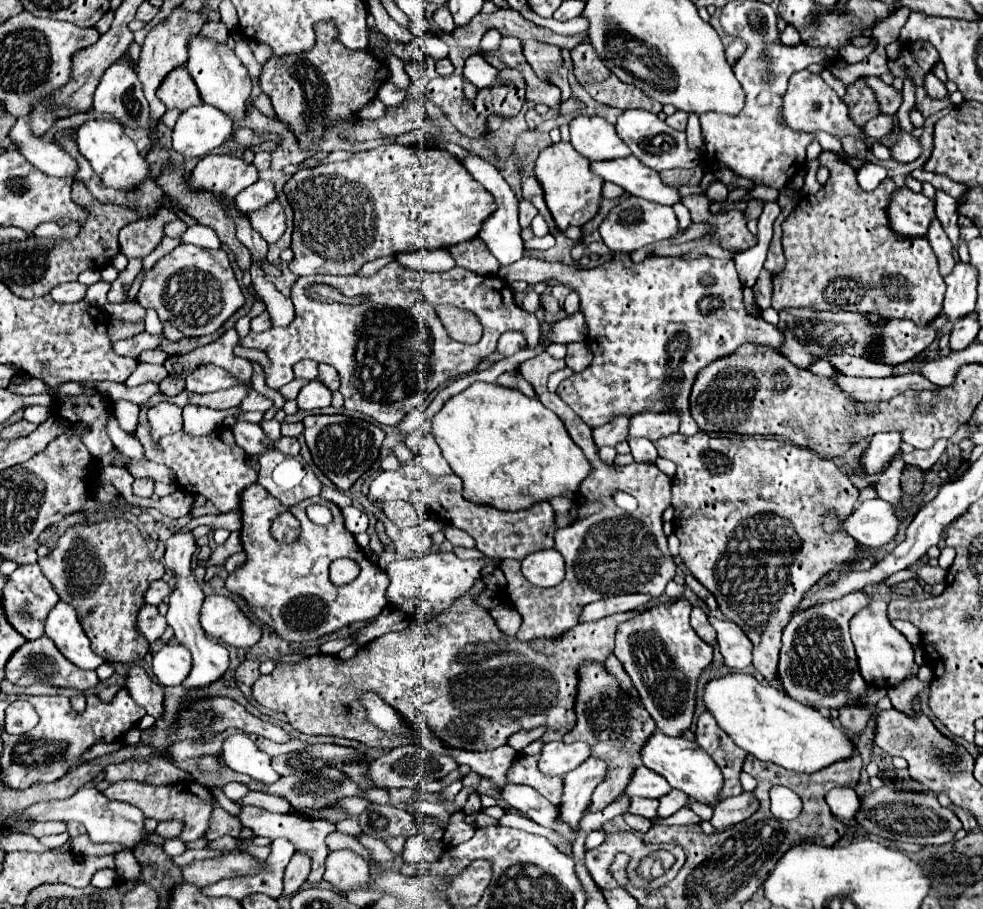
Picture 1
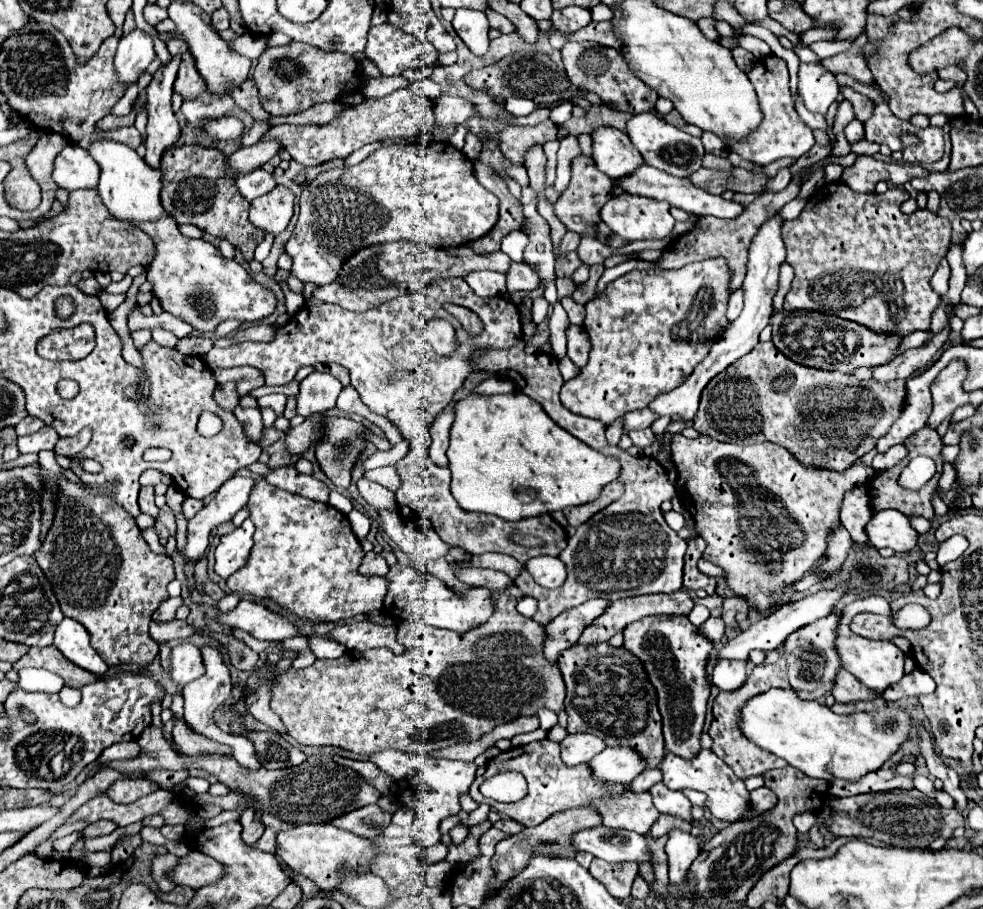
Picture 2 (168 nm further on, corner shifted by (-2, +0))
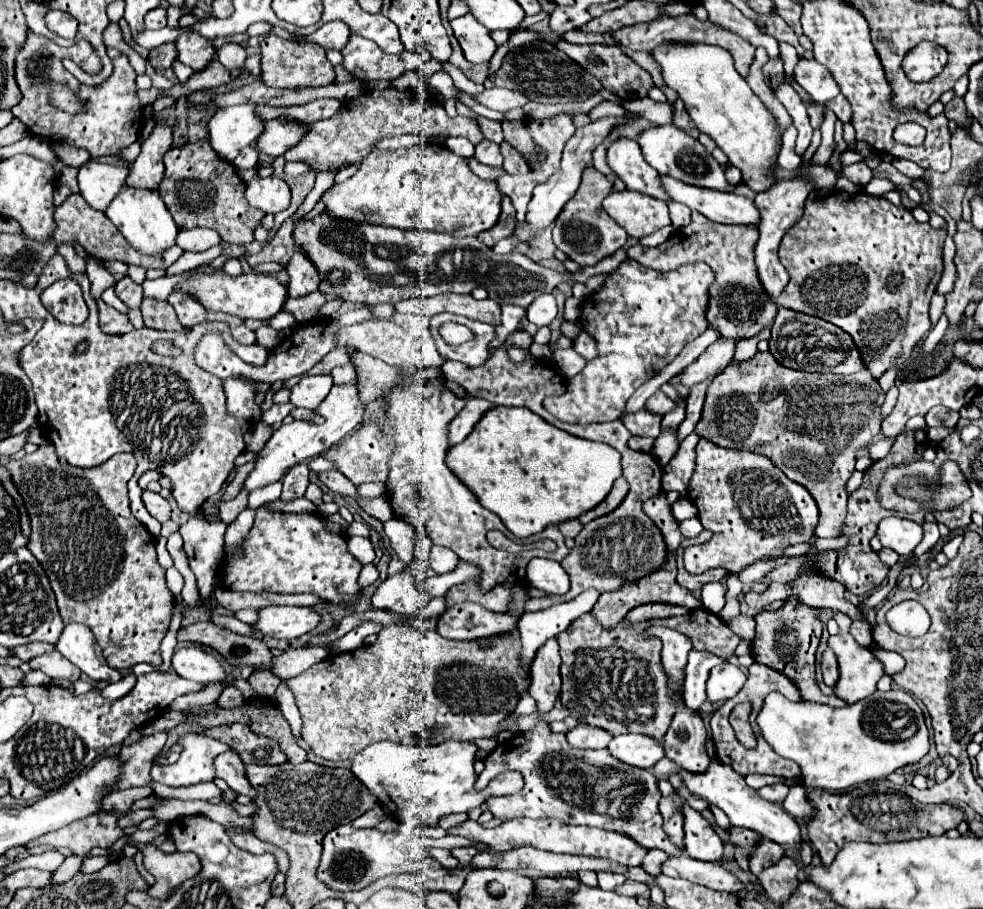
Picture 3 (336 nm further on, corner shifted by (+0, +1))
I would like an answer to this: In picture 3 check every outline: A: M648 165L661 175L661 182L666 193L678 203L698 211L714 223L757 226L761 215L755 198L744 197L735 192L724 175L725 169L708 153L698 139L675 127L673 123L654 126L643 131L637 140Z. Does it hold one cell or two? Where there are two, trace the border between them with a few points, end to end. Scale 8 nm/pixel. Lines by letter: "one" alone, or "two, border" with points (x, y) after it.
A: two, border (661, 176), (667, 174), (681, 182), (723, 193), (734, 192)

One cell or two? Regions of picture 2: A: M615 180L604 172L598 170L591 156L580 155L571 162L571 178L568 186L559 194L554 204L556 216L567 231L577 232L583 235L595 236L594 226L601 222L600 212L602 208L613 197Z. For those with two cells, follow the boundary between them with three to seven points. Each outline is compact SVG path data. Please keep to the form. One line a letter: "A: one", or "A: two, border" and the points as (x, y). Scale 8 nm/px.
A: one

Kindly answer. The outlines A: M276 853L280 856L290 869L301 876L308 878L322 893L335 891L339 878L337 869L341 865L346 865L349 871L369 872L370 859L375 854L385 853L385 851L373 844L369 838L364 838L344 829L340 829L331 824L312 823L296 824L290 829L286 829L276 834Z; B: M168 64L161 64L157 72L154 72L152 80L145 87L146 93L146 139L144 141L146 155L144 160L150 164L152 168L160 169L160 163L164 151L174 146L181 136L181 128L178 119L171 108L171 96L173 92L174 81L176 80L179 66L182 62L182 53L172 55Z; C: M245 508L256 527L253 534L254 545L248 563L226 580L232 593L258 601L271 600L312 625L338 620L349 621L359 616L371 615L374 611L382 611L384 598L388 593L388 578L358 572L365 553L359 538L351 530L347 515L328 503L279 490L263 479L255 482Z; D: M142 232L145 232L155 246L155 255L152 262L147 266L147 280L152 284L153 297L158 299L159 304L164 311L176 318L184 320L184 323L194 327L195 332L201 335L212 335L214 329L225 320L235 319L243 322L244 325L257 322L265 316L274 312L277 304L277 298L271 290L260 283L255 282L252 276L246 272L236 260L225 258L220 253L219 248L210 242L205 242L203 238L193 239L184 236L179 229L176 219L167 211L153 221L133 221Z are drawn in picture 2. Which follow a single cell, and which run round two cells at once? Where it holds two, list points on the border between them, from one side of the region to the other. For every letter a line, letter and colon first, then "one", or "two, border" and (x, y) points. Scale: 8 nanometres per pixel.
A: one
B: one
C: one
D: one

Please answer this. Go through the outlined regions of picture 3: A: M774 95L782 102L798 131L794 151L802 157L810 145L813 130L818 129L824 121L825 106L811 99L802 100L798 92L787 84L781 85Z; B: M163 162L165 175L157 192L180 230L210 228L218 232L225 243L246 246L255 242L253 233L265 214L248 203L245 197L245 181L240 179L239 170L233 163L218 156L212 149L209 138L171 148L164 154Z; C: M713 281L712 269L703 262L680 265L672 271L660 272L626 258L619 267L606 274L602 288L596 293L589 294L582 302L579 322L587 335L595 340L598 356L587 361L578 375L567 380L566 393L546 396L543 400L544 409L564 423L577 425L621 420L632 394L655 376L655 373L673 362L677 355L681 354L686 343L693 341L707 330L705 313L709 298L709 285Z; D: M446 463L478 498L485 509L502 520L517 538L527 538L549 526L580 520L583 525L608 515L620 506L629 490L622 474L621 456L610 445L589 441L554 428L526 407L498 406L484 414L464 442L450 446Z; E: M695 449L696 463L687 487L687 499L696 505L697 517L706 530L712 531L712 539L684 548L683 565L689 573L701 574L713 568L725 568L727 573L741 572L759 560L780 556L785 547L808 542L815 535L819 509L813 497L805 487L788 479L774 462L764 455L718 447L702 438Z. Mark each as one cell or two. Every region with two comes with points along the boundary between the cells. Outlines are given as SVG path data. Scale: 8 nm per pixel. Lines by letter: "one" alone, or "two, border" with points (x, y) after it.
A: two, border (806, 101), (806, 111), (813, 129)
B: one
C: one
D: two, border (622, 476), (611, 485), (609, 493), (579, 519)
E: one

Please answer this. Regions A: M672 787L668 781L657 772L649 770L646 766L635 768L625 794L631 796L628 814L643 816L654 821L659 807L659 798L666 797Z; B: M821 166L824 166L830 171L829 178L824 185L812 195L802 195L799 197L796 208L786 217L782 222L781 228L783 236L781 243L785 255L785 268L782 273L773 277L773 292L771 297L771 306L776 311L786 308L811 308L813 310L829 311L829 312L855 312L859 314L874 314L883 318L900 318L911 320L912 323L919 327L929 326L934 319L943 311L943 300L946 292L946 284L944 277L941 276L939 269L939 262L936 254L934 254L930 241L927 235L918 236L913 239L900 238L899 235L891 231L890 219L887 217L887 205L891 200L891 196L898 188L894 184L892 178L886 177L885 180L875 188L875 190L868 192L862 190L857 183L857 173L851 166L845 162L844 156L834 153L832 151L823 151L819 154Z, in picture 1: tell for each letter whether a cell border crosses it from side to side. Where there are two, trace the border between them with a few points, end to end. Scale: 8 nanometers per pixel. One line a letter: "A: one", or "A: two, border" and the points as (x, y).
A: two, border (631, 797), (637, 795), (658, 800)
B: one

